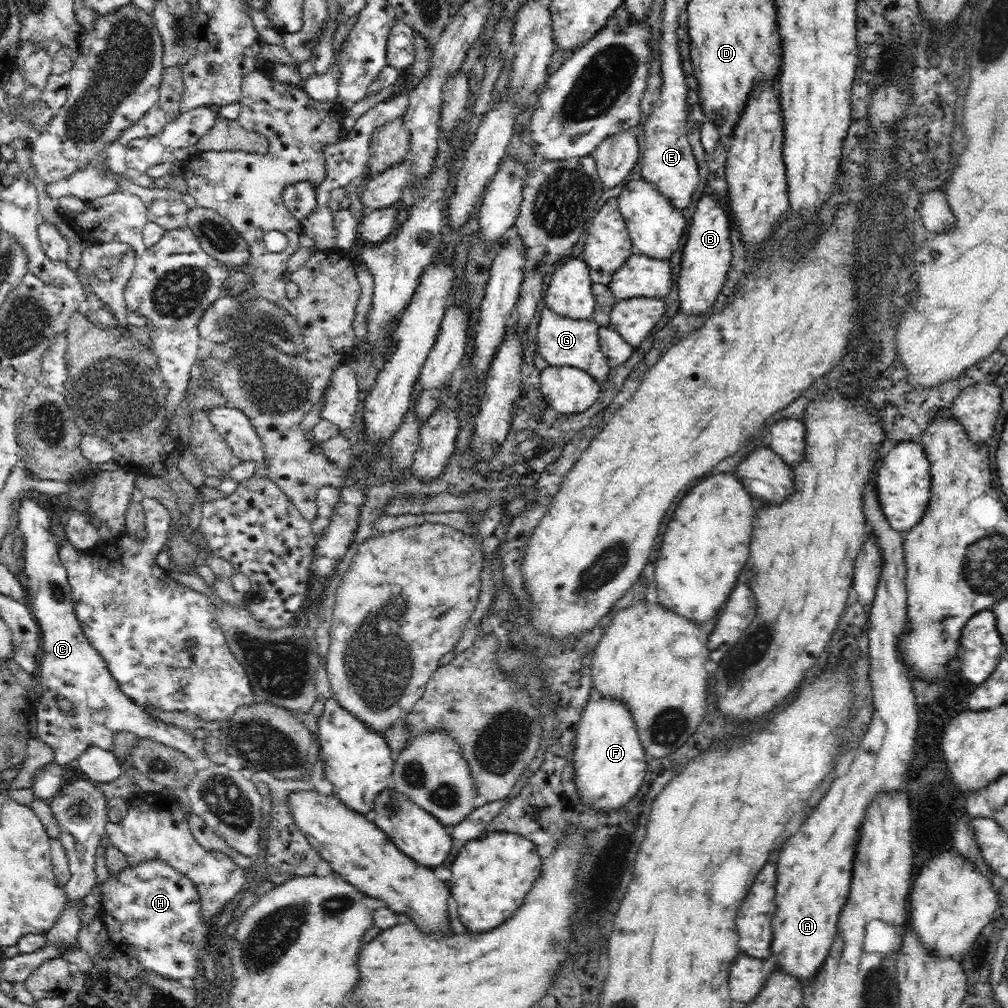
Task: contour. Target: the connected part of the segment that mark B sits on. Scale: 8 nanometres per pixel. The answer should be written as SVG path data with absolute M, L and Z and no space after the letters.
M708 193L700 197L692 216L692 222L690 222L688 241L682 254L682 265L678 280L679 306L682 308L682 313L704 315L714 309L713 304L722 292L722 285L726 280L733 258L731 218L732 216L727 213L721 203L718 203L716 197Z

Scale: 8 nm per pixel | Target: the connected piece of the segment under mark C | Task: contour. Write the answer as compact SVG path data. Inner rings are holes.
M24 490L24 497L21 499L20 510L18 510L16 532L23 536L25 544L23 548L24 561L21 561L23 574L25 574L24 583L27 593L32 597L30 602L34 608L33 614L39 624L41 637L42 656L40 656L37 672L39 697L35 705L38 723L37 738L51 746L54 750L55 762L62 766L78 759L92 746L113 751L113 738L119 732L131 732L138 739L154 740L184 753L190 760L206 757L207 753L204 749L196 746L195 737L190 731L153 718L119 689L118 683L106 666L104 657L91 645L79 625L71 599L70 585L67 581L67 570L59 557L58 537L52 533L52 518L48 516L48 512L44 508L40 508L38 502L26 497L30 491L32 490ZM56 695L64 696L72 702L75 709L72 716L64 715L64 712L58 709L58 705L55 703Z

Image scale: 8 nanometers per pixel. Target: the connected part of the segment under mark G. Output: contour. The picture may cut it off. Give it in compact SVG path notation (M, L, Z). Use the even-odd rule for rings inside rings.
M548 306L542 310L537 326L537 351L550 366L574 366L594 377L605 381L611 368L605 354L599 347L599 325L592 319L573 319L554 313Z

